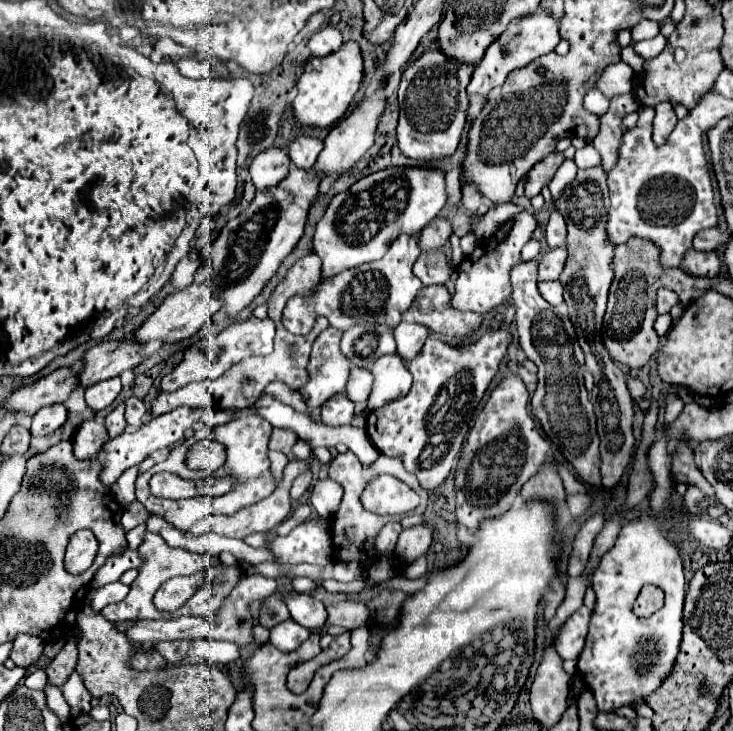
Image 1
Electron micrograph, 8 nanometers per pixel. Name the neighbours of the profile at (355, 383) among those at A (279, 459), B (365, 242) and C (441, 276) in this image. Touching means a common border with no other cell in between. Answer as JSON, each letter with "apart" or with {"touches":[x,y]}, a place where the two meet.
{"A":"apart","B":"apart","C":"apart"}

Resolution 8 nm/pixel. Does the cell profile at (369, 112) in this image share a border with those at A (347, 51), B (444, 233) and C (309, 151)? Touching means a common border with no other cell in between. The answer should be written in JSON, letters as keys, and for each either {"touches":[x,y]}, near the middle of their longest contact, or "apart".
{"A":{"touches":[340,119]},"B":"apart","C":{"touches":[319,153]}}

